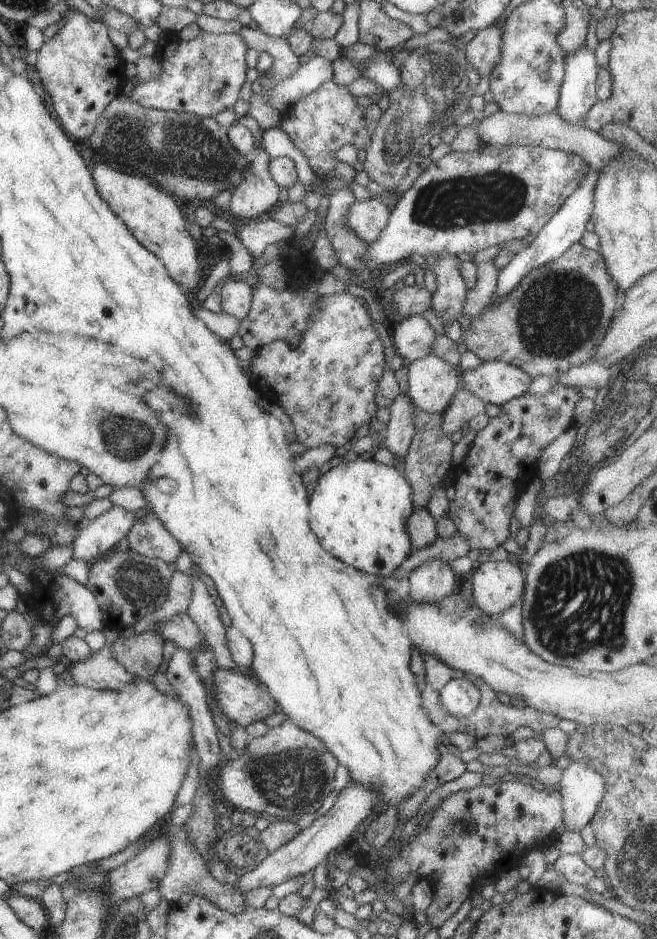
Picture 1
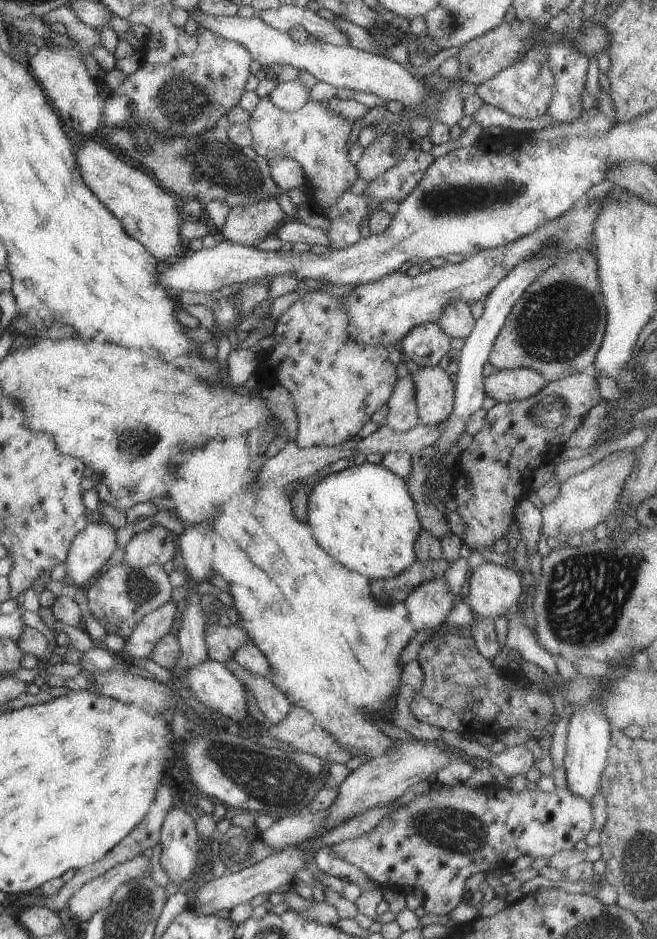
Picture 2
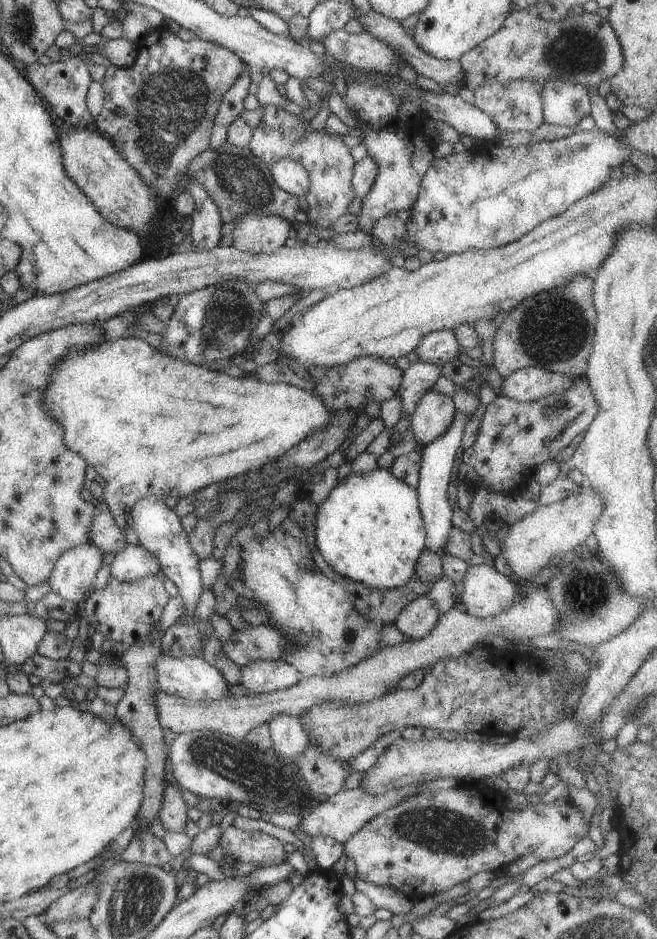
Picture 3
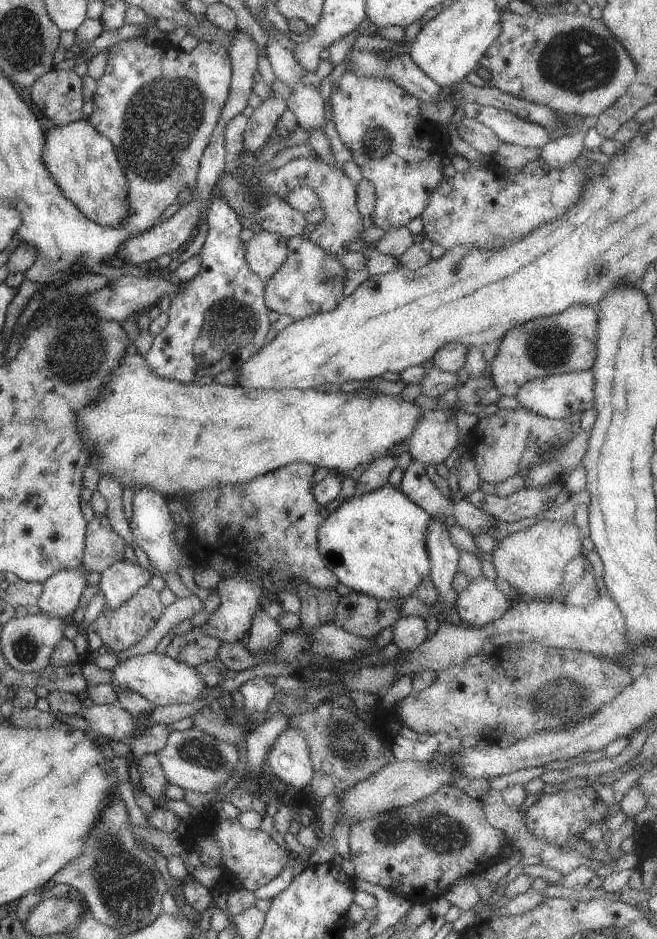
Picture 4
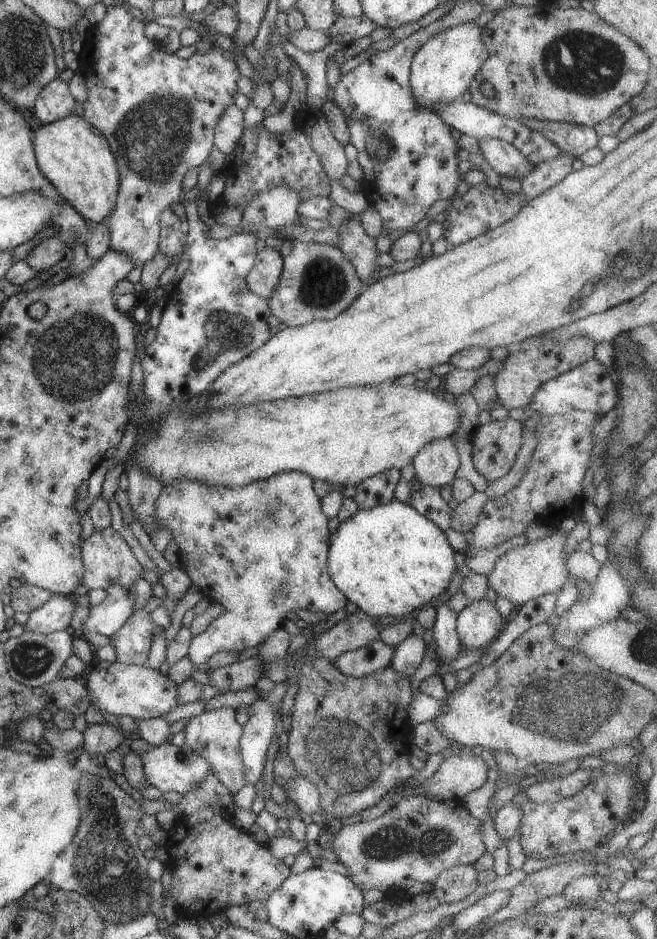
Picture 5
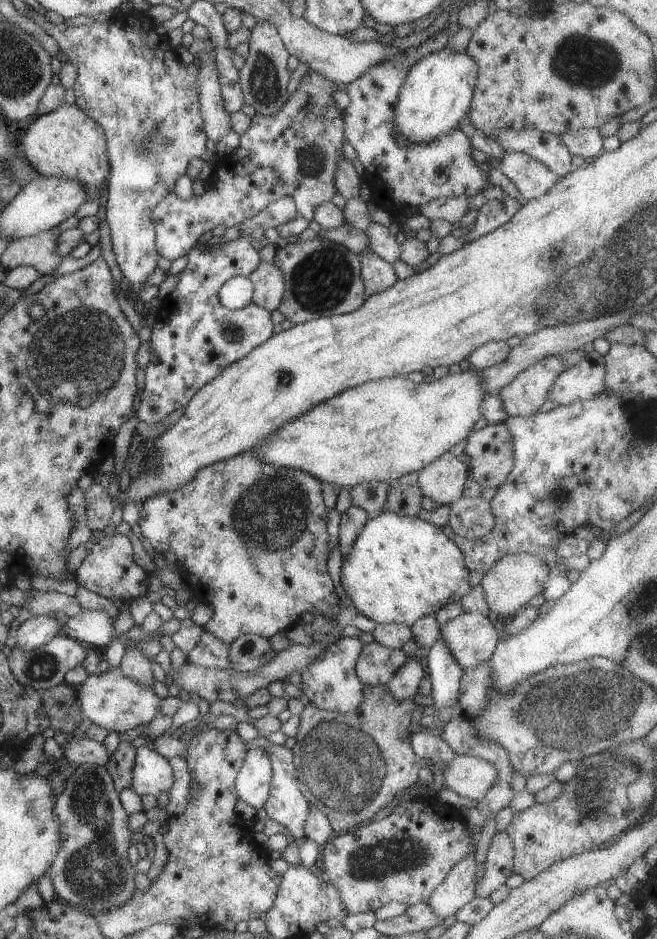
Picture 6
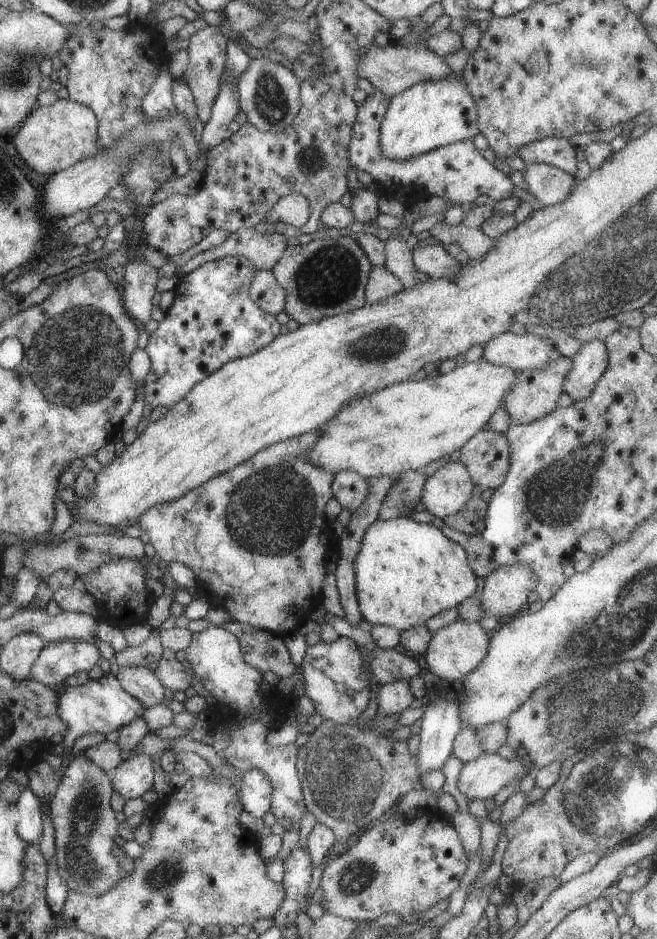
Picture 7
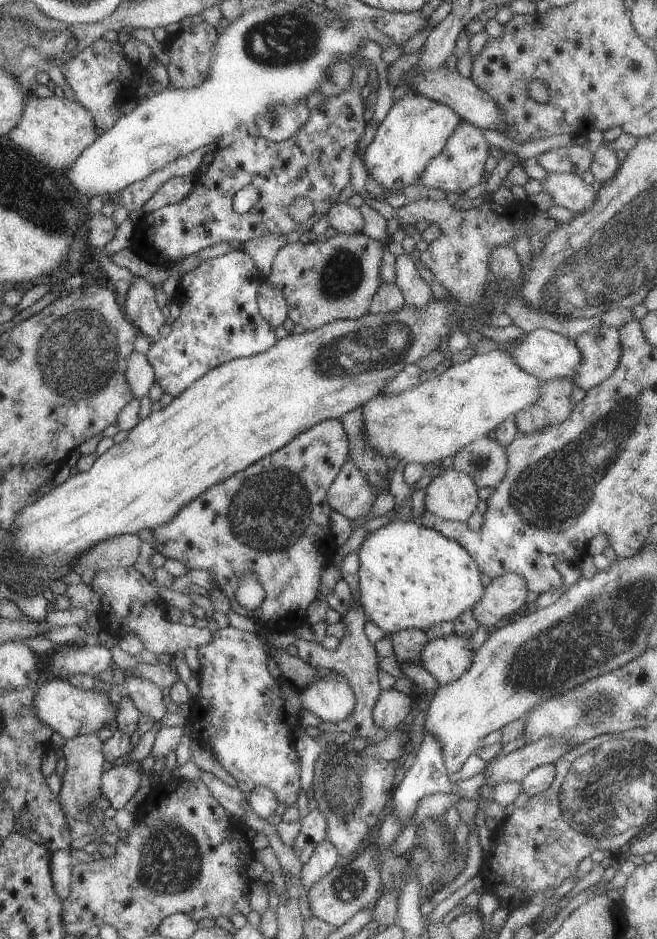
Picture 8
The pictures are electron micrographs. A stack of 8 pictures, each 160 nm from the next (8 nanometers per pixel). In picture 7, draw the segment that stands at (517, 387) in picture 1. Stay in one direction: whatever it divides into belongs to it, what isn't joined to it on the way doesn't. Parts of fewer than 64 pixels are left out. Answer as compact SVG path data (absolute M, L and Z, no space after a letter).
M586 341L571 359L573 365L565 376L563 392L574 401L586 400L608 368L609 354L605 341Z

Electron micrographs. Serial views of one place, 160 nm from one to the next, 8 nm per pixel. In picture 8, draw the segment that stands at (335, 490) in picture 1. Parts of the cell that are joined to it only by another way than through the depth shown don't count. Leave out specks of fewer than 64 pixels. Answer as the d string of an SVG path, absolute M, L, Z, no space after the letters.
M412 519L390 521L372 531L357 553L359 604L364 609L367 620L372 621L389 636L404 629L426 631L433 624L454 621L465 610L472 610L473 604L484 594L479 568L468 551L457 540L450 540L436 529L425 527Z

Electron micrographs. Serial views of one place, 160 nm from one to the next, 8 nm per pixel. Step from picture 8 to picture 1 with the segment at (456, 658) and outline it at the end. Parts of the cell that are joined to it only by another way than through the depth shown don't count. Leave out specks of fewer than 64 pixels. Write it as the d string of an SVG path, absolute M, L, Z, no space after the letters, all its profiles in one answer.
M483 558L472 573L474 603L491 615L500 616L525 593L522 567L507 560Z

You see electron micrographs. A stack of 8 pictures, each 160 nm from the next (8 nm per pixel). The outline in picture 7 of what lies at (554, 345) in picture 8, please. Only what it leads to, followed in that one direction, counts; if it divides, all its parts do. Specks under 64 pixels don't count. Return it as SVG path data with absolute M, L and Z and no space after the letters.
M502 333L492 338L483 348L483 357L493 365L512 369L516 373L523 370L541 369L552 359L558 358L552 342L538 335Z

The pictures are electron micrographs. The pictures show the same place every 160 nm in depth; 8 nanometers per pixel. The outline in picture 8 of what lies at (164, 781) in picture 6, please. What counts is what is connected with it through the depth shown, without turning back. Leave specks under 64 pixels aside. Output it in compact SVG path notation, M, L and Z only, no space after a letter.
M131 761L121 766L107 766L101 776L102 796L111 802L111 812L124 808L124 805L140 788L141 762Z

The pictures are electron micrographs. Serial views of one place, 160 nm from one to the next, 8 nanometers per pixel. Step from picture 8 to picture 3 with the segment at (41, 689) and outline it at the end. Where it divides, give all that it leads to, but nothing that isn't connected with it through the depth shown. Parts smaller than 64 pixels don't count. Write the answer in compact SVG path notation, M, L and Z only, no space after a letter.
M158 655L155 660L155 681L158 691L182 697L190 702L220 700L230 696L230 685L226 679L203 656L176 658Z

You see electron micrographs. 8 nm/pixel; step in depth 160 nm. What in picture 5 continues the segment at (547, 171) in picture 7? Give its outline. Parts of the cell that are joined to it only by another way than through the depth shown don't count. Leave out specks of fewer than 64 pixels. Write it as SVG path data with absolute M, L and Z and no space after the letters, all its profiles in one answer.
M489 138L478 140L478 144L481 154L500 176L521 180L534 168L526 156L506 141Z

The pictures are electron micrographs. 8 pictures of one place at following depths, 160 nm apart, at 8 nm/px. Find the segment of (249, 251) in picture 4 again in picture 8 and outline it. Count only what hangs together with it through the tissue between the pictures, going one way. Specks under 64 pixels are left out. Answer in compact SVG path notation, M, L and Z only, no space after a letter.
M265 278L258 289L258 304L262 316L278 327L288 319L289 306L284 293Z

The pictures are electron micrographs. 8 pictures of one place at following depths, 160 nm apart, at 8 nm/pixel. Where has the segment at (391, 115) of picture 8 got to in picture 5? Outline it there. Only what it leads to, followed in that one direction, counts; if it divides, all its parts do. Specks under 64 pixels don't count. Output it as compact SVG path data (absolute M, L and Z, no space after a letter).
M464 21L436 33L415 52L411 62L409 83L417 105L433 111L438 103L449 103L461 98L487 58L483 28L474 21Z

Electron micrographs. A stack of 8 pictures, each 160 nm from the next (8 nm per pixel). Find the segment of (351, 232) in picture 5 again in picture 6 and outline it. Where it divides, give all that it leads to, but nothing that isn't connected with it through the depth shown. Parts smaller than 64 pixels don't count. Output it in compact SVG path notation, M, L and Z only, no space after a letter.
M371 248L357 254L361 260L361 277L365 284L365 298L382 292L394 284L398 278L394 267L380 258Z

